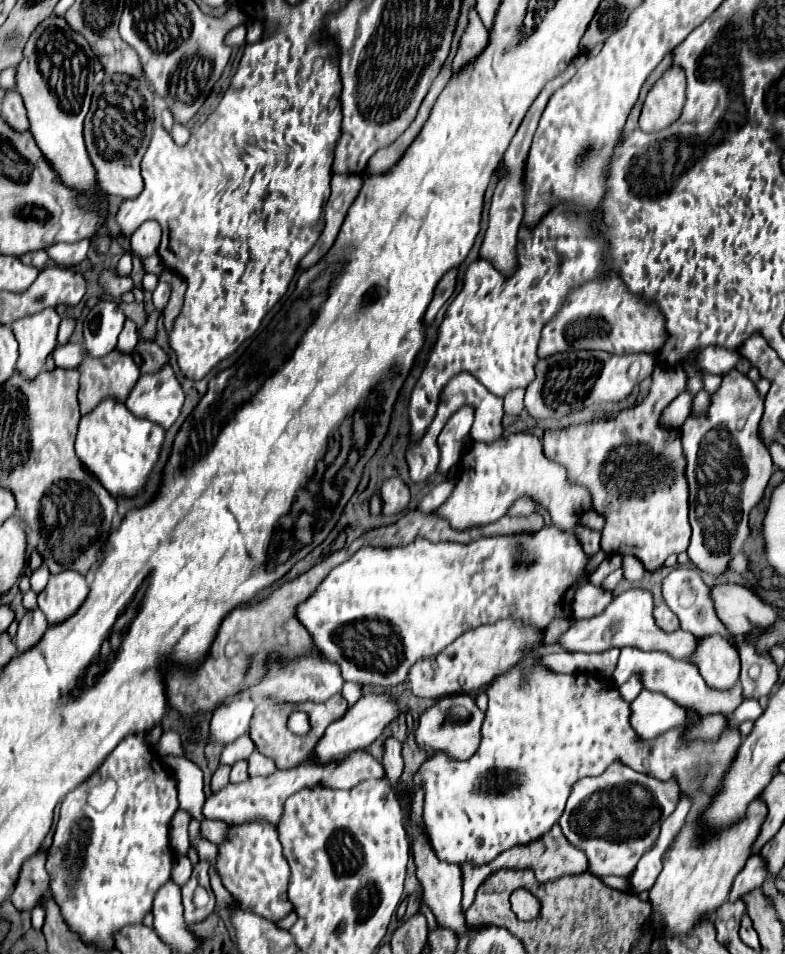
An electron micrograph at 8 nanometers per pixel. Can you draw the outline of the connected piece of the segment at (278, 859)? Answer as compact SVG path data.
M252 820L252 824L230 826L224 842L218 846L216 872L242 910L252 910L266 920L282 920L292 912L292 904L286 896L290 868L282 856L276 826L260 824L258 820Z

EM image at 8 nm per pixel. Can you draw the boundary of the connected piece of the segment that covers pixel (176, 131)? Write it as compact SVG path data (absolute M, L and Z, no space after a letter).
M174 124L174 128L172 128L170 134L172 134L172 138L174 138L174 142L176 142L178 146L184 146L184 144L188 142L188 138L190 138L188 128L182 126L182 124Z

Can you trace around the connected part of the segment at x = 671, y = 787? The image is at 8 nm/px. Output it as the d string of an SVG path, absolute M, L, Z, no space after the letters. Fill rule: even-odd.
M616 762L602 776L582 778L574 784L558 824L566 840L588 856L592 874L630 876L640 856L652 848L662 818L670 816L676 804L678 784L674 780L660 782Z

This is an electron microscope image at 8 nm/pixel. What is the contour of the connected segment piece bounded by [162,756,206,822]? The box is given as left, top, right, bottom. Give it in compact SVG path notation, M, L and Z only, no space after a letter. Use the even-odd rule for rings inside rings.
M166 756L162 758L162 764L178 784L180 810L186 810L192 818L202 822L205 819L202 814L202 804L206 798L202 792L202 770L190 760L180 756Z

